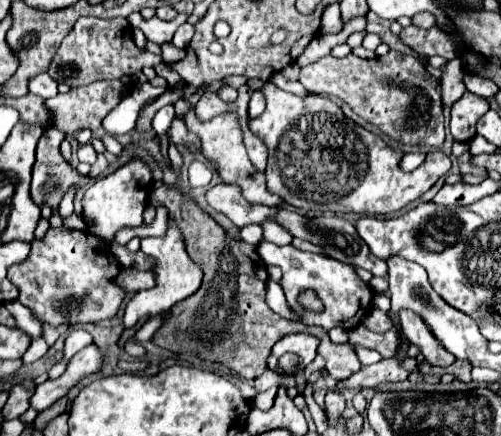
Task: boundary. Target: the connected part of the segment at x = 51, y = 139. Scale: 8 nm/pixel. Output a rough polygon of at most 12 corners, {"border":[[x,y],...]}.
{"border":[[45,129],[33,165],[31,199],[59,207],[91,181],[59,153],[63,131]]}

